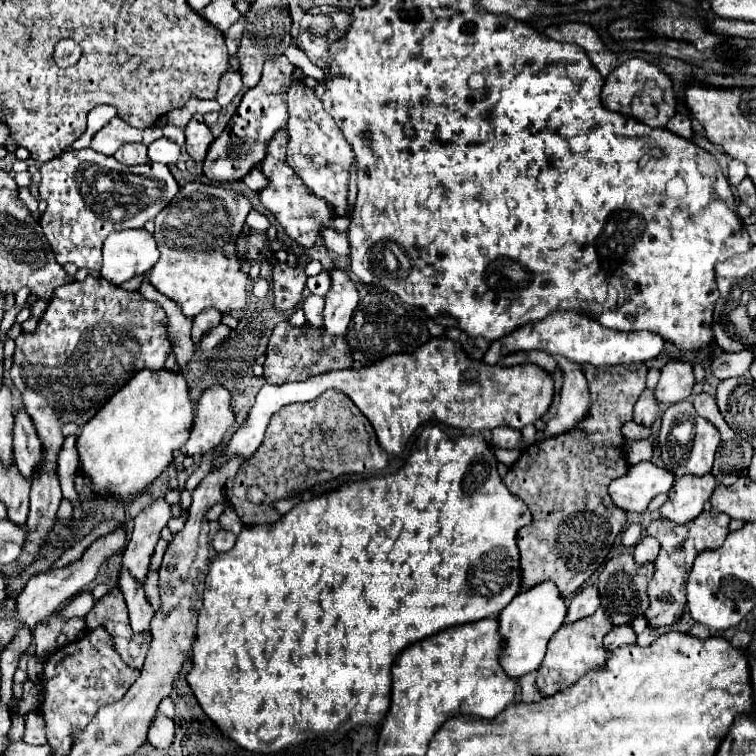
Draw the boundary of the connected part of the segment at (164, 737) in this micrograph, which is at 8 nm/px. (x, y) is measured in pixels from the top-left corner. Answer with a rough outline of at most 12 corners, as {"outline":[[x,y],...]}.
{"outline":[[157,712],[149,726],[149,744],[167,748],[175,736],[173,720]]}

